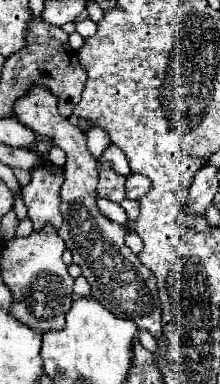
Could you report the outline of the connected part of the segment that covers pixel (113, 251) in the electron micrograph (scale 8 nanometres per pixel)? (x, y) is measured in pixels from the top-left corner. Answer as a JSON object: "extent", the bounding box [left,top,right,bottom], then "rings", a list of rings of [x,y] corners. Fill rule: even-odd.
{"extent":[17,87,161,337],"rings":[[[35,87],[29,91],[29,97],[21,97],[21,101],[17,101],[17,119],[37,135],[49,137],[67,153],[67,163],[63,167],[65,183],[61,187],[63,225],[59,235],[67,249],[73,253],[75,263],[83,271],[83,277],[89,281],[91,297],[117,317],[131,319],[139,329],[147,329],[155,337],[161,337],[161,309],[157,301],[155,277],[139,263],[137,255],[125,247],[125,229],[121,225],[113,225],[113,221],[103,217],[95,205],[97,159],[87,149],[85,133],[57,113],[57,101],[49,97],[49,89],[41,87]]]}

